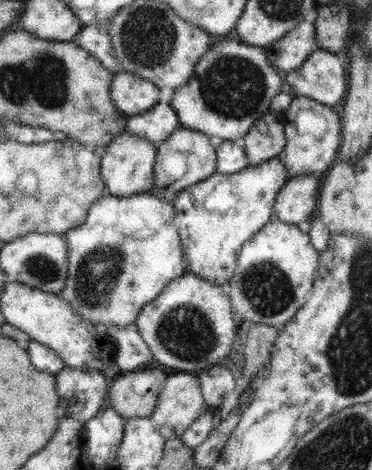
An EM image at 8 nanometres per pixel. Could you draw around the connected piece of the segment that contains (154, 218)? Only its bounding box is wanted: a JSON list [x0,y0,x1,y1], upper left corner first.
[59,192,186,329]

